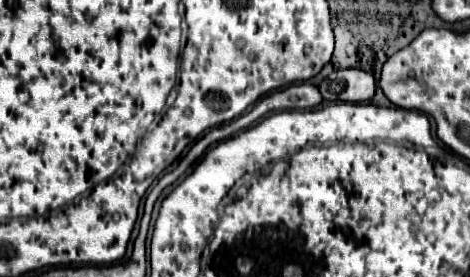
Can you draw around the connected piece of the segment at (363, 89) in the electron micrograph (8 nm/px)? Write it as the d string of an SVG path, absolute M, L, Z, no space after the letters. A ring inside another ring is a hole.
M335 70L317 88L327 102L365 102L375 94L375 78L363 70Z

